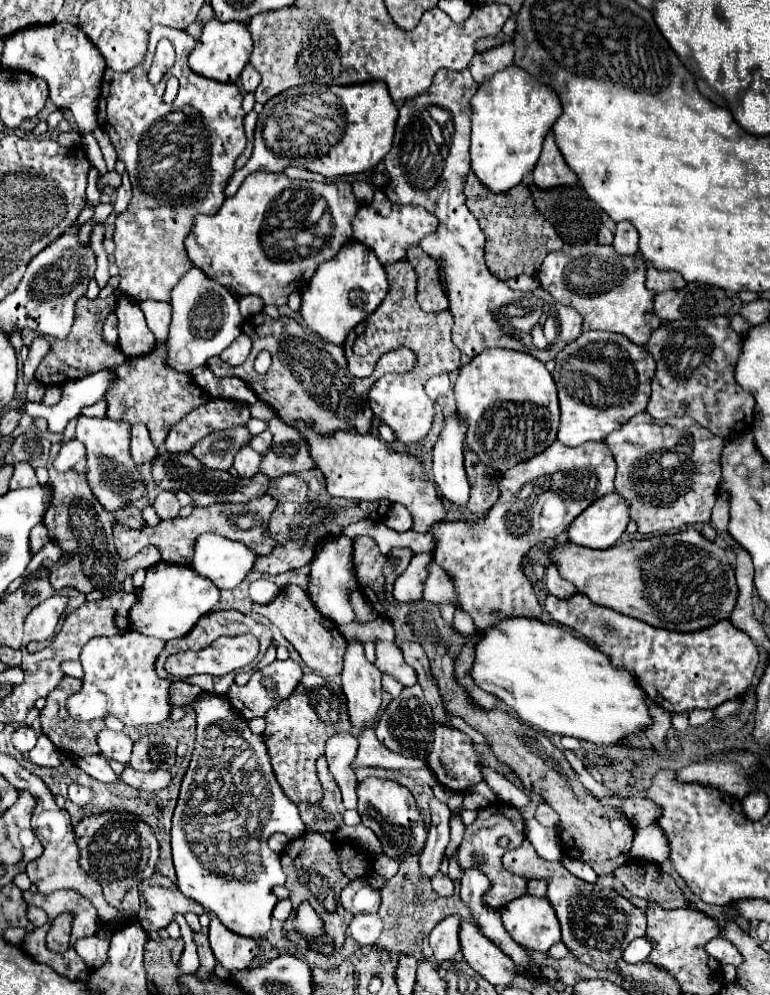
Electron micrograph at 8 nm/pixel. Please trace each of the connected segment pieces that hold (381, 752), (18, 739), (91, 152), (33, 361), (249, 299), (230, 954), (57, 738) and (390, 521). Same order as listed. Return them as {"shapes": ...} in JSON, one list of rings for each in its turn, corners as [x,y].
{"shapes":[[[[366,726],[360,736],[358,736],[360,748],[358,748],[358,756],[354,760],[354,768],[358,766],[382,766],[382,768],[392,768],[392,770],[400,770],[400,768],[428,768],[428,760],[420,760],[420,758],[406,758],[402,754],[396,752],[388,752],[376,738],[374,728]]],[[[20,726],[14,734],[12,734],[12,744],[16,746],[16,750],[20,750],[22,754],[30,752],[36,746],[36,734],[30,726]]],[[[88,134],[88,136],[84,136],[82,138],[82,146],[84,146],[84,150],[86,150],[86,156],[90,158],[90,162],[98,168],[98,178],[100,176],[104,176],[106,174],[106,162],[104,162],[104,158],[102,158],[102,152],[100,152],[100,146],[98,146],[98,142],[96,142],[96,138],[92,136],[92,134]]],[[[38,336],[38,338],[32,342],[32,346],[28,348],[28,358],[26,358],[26,362],[24,362],[24,382],[26,382],[26,384],[30,384],[30,382],[34,380],[34,372],[36,372],[36,368],[38,368],[38,364],[42,362],[42,358],[44,358],[50,350],[52,350],[50,342],[48,342],[46,338],[42,338],[42,336]]],[[[242,296],[238,302],[240,302],[240,314],[244,318],[252,316],[252,314],[258,314],[264,308],[264,302],[260,298],[256,298],[256,296]]],[[[212,916],[208,938],[216,960],[228,970],[250,968],[254,956],[258,954],[256,940],[232,934],[228,928],[224,928],[224,924],[216,916]]],[[[64,676],[64,678],[60,680],[60,684],[48,694],[46,706],[40,710],[40,726],[42,726],[42,732],[54,742],[54,746],[56,746],[62,754],[68,754],[70,758],[84,758],[84,756],[100,754],[100,748],[98,748],[98,744],[96,744],[96,734],[104,728],[104,720],[78,724],[78,722],[72,722],[72,720],[68,718],[68,712],[66,712],[66,698],[68,698],[70,694],[78,692],[80,688],[82,688],[82,680]]],[[[392,504],[390,510],[386,512],[384,520],[382,520],[388,528],[394,528],[396,532],[406,532],[412,530],[412,514],[406,510],[406,506],[402,504]]]]}

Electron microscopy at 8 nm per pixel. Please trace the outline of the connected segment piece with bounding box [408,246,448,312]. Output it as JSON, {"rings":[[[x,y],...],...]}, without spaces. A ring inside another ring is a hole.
{"rings":[[[418,246],[408,250],[408,262],[414,266],[418,274],[418,304],[424,312],[440,312],[448,308],[448,298],[442,290],[442,282],[438,278],[438,270]]]}

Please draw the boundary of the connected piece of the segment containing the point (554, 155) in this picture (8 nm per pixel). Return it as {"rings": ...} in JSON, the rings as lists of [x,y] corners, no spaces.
{"rings":[[[552,132],[544,140],[544,150],[540,154],[540,160],[538,160],[536,168],[532,170],[532,180],[540,190],[578,184],[576,174],[564,162],[564,158],[562,158],[562,154],[560,154],[560,150],[554,142]]]}

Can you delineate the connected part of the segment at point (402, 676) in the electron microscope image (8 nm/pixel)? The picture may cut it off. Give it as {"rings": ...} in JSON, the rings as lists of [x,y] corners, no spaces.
{"rings":[[[376,642],[376,668],[382,674],[396,678],[404,688],[416,684],[416,670],[404,662],[402,652],[396,644]]]}

